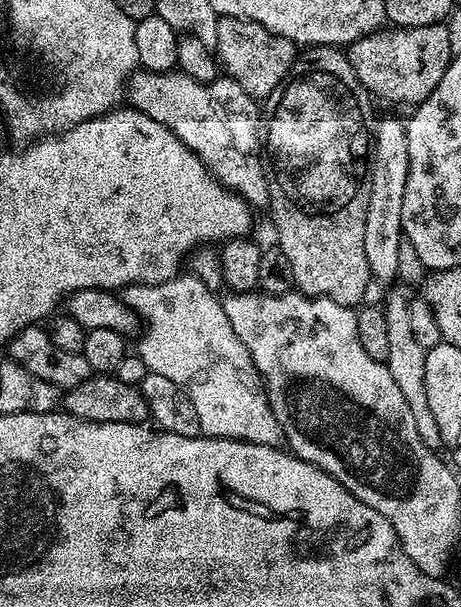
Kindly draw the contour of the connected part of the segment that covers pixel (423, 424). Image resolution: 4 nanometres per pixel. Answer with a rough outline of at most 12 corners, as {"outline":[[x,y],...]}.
{"outline":[[409,298],[382,302],[394,375],[426,447],[439,450],[426,399],[426,355],[406,311]]}

